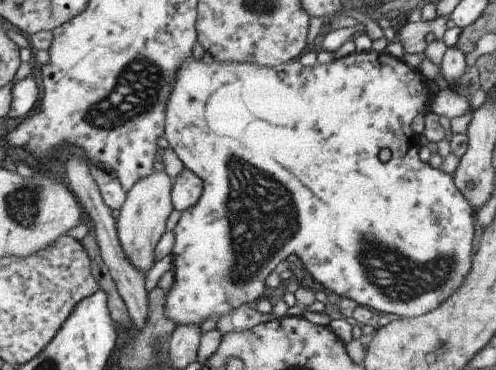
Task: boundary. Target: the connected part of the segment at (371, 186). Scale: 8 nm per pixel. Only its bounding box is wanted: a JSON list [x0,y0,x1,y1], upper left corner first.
[163,51,473,327]

